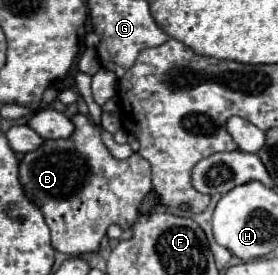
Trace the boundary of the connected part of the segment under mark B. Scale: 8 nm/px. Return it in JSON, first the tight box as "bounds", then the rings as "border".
{"bounds":[19,114,153,254],"border":[[[83,114],[73,116],[73,124],[77,126],[75,134],[67,140],[47,140],[39,150],[23,156],[19,166],[19,178],[27,198],[37,204],[45,216],[45,222],[51,230],[53,248],[63,254],[85,254],[99,248],[101,238],[105,236],[111,224],[119,224],[123,230],[131,228],[139,216],[141,200],[153,190],[151,186],[151,164],[137,156],[129,156],[127,160],[115,160],[105,144],[101,142],[101,132],[95,124],[91,124]]]}

